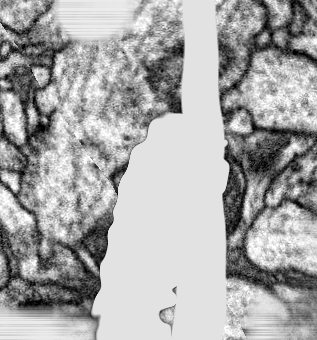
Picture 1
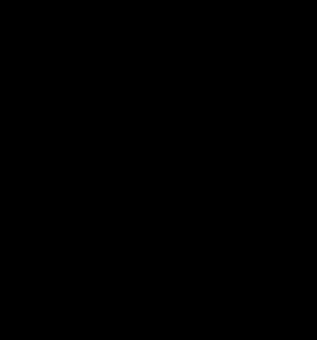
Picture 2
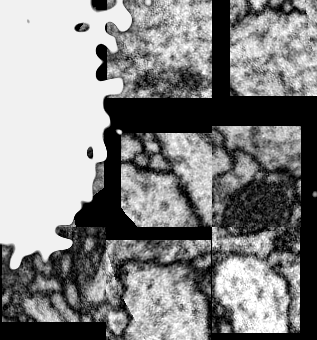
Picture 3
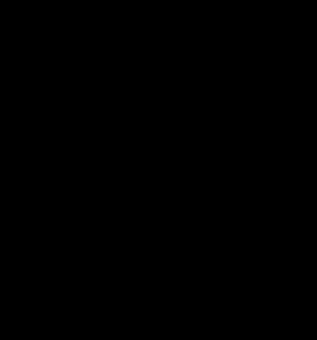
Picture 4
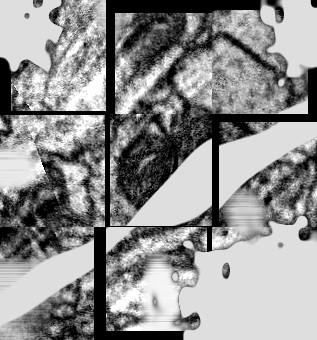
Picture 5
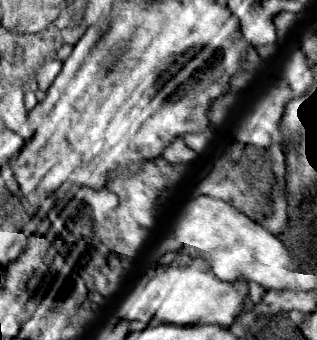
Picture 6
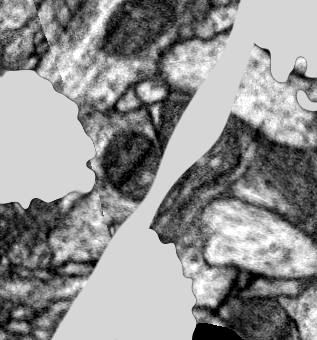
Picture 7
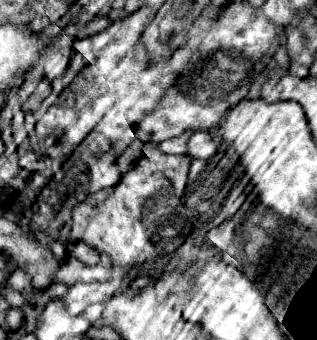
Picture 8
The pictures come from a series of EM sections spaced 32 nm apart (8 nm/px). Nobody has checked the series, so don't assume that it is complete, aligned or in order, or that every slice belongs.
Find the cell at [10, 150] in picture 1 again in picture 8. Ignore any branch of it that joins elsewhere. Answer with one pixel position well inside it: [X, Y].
[33, 96]

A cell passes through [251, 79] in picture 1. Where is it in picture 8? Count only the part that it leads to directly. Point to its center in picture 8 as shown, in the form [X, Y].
[272, 140]

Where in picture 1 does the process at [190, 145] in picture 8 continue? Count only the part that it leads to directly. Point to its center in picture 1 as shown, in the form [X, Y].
[242, 123]

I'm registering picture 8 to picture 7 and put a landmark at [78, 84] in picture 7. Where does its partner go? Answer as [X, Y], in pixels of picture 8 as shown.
[133, 109]

